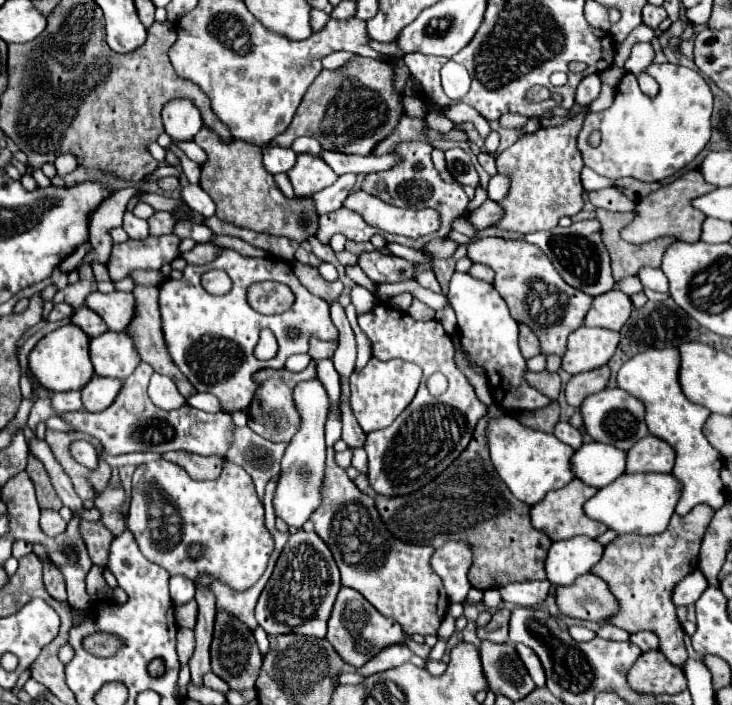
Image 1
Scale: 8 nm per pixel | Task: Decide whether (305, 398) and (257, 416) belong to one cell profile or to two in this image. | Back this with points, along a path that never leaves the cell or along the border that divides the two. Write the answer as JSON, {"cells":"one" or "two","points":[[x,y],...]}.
{"cells":"two","points":[[287,444],[294,438],[294,435],[296,435],[301,427],[301,418],[295,406],[293,390],[299,382],[317,378]]}

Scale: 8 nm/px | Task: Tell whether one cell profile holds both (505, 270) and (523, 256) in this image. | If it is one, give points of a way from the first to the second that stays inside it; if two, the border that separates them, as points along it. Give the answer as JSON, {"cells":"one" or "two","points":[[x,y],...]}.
{"cells":"one","points":[[516,268]]}

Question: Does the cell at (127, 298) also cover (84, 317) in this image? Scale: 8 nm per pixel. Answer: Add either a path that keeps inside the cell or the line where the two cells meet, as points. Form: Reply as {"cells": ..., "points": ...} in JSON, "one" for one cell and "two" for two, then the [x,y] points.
{"cells":"two","points":[[85,306],[98,313],[109,330]]}

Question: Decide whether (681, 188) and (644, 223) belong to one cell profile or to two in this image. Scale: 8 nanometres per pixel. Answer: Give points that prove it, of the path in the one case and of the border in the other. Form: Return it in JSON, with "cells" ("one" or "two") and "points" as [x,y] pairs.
{"cells":"one","points":[[661,205]]}

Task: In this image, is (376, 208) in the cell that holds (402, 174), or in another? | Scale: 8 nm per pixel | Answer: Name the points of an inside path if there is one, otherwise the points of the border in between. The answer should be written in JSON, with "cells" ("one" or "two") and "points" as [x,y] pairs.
{"cells":"two","points":[[363,189],[366,193],[379,197],[384,203],[389,203],[396,207],[404,209],[431,207],[439,211],[441,227],[434,233]]}

